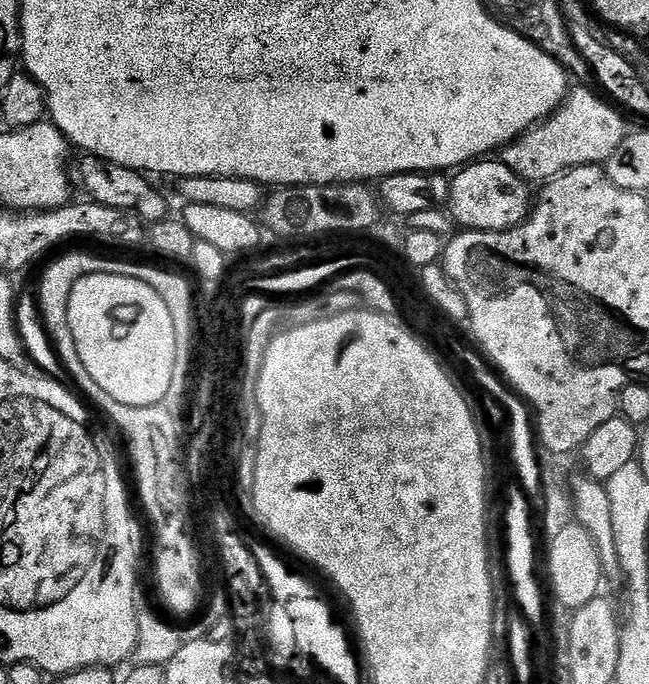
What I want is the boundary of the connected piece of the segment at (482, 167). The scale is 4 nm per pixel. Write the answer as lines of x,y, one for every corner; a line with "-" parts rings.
481,158
463,165
451,177
446,210
461,229
470,232
501,232
507,228
516,228
527,220
534,203
533,193
528,193
528,190
530,184
499,159

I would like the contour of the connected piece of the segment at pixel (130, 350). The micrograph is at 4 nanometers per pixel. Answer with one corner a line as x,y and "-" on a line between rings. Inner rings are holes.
118,272
84,276
70,294
68,321
78,358
82,358
82,366
86,366
86,374
90,374
90,378
94,378
94,382
98,382
98,386
114,398
114,402
135,408
151,408
167,397
176,358
174,321
170,319
170,310
166,310
166,302
162,302
162,298
158,298
156,291
146,286
146,282
126,278

